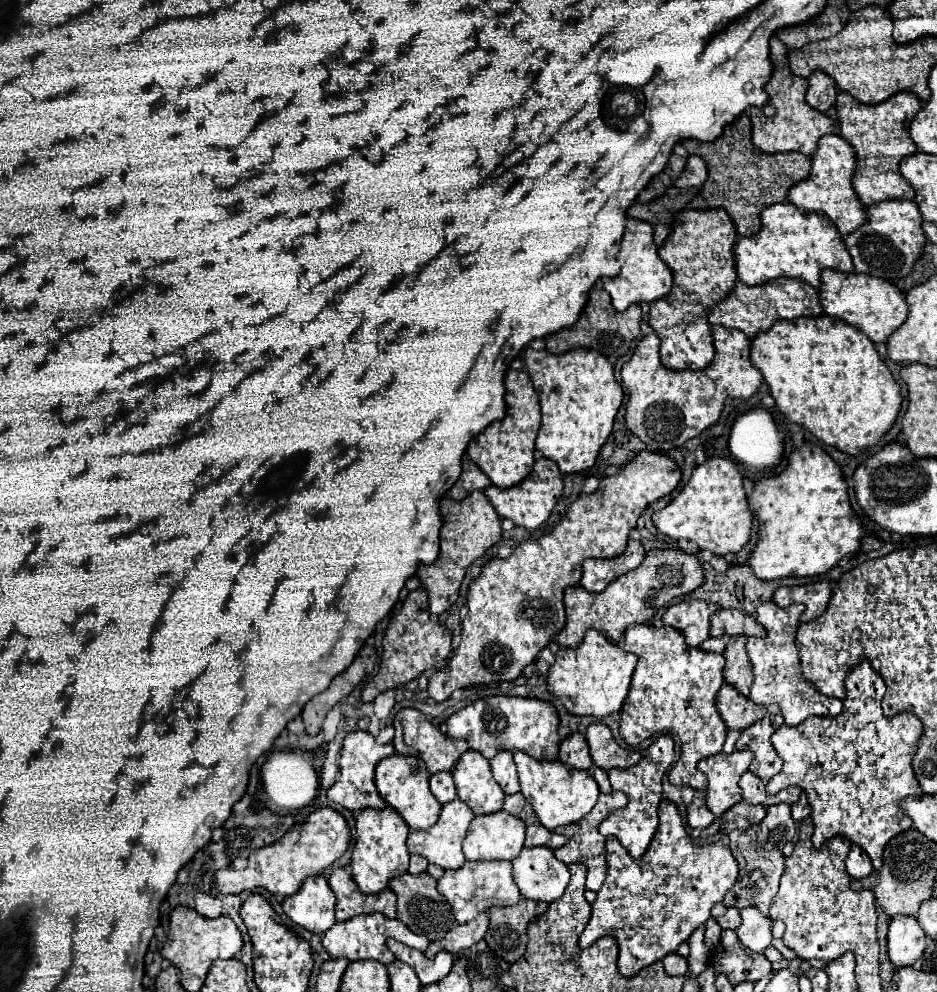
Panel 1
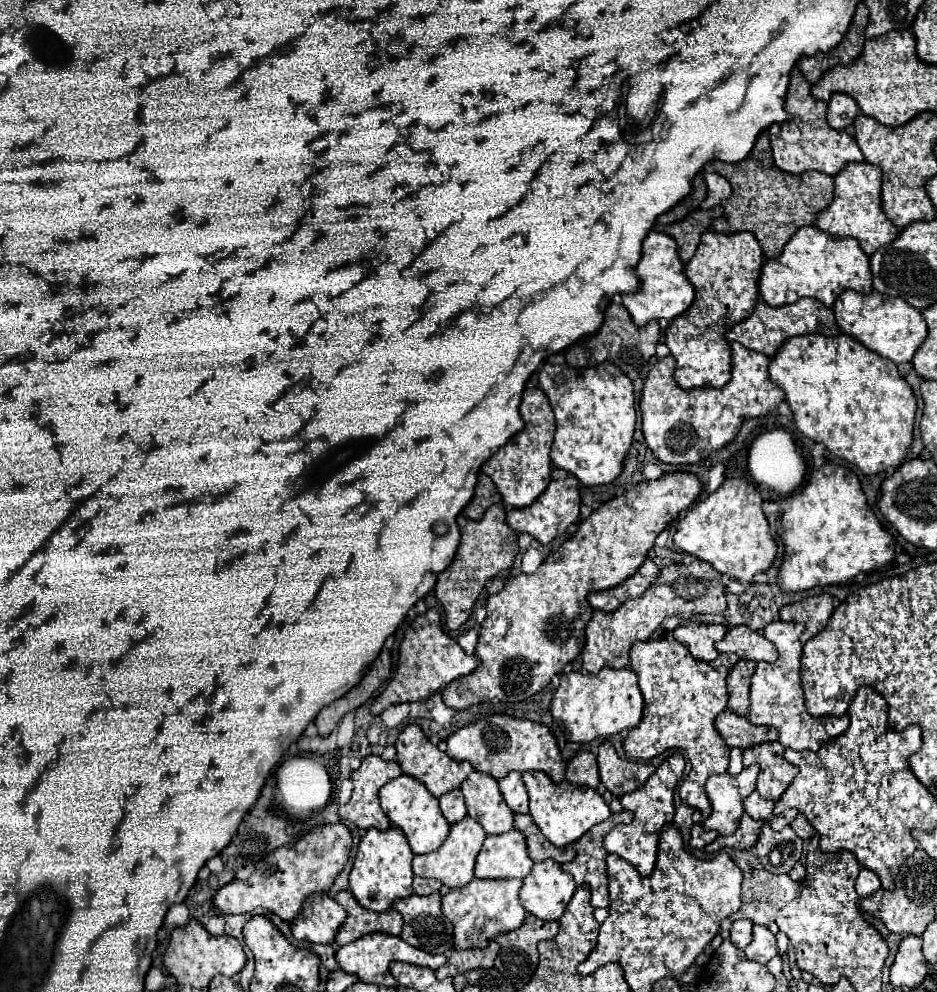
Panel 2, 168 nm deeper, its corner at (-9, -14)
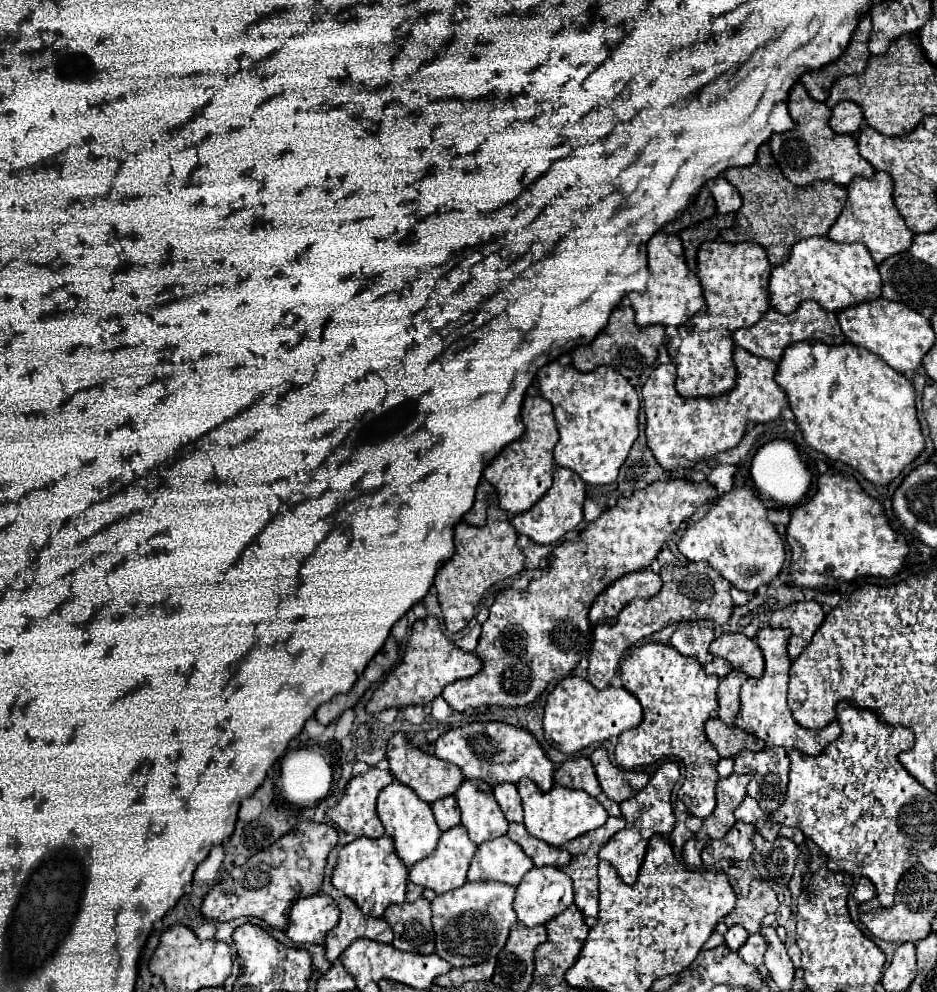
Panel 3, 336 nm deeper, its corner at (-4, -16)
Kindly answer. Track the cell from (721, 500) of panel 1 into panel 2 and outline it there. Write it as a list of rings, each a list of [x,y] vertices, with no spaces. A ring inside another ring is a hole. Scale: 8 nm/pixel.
[[[739,478],[725,480],[715,494],[703,498],[679,520],[673,536],[675,544],[683,552],[709,562],[717,572],[727,574],[733,580],[751,582],[755,574],[767,572],[777,556],[777,542],[769,532],[761,504],[763,498],[753,482]]]

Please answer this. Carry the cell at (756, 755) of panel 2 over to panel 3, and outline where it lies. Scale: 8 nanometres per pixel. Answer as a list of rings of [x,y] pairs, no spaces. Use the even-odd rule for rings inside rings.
[[[774,746],[760,752],[742,750],[734,756],[734,770],[754,774],[748,784],[748,794],[758,800],[762,808],[774,812],[784,802],[790,770],[790,758],[784,748]]]

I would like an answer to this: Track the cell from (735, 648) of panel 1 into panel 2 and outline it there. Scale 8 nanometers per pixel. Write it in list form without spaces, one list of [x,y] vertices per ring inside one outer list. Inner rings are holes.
[[[739,660],[727,676],[727,690],[729,690],[729,708],[735,714],[747,716],[749,712],[749,684],[755,672],[755,662]]]

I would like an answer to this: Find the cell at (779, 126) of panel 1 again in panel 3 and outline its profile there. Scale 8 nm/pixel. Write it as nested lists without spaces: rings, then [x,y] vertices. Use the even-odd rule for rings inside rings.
[[[796,82],[790,90],[788,112],[796,122],[794,130],[784,134],[772,134],[770,150],[778,162],[782,174],[796,186],[806,186],[814,180],[830,180],[840,186],[848,186],[854,176],[872,176],[874,168],[858,154],[858,144],[850,134],[836,134],[830,130],[828,120],[832,110],[824,102],[816,102],[806,88]]]

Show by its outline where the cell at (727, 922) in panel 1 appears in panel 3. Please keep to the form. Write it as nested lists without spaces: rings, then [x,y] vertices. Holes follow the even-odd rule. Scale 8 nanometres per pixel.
[[[734,924],[734,926],[730,926],[728,928],[728,932],[724,934],[724,938],[726,938],[726,946],[730,948],[730,950],[734,950],[734,952],[738,952],[742,946],[744,946],[744,942],[748,940],[748,932],[746,932],[746,928],[742,928],[740,924]]]

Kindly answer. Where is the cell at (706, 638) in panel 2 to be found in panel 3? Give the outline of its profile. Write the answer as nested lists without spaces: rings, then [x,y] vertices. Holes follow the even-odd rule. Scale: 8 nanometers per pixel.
[[[690,628],[690,630],[676,630],[670,638],[672,646],[682,656],[694,656],[700,664],[708,664],[712,660],[708,646],[714,640],[714,632],[710,628]]]

